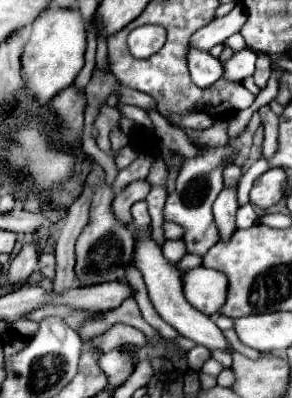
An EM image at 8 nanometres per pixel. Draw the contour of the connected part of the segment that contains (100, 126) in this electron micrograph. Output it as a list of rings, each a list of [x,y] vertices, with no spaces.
[[[107,104],[101,106],[101,112],[95,120],[95,128],[99,130],[99,136],[97,136],[97,144],[101,150],[109,152],[111,154],[111,144],[109,144],[109,132],[113,128],[119,128],[119,112],[115,108],[109,108]]]

